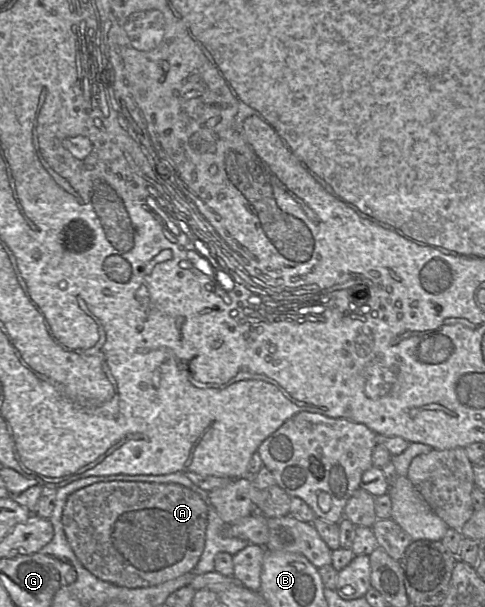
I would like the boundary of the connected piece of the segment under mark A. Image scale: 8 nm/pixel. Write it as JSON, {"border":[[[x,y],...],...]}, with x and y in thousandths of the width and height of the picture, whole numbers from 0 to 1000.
{"border":[[[225,792],[148,812],[130,839],[128,865],[151,911],[177,939],[210,957],[280,970],[324,965],[398,942],[423,901],[427,852],[425,829],[371,797]]]}

